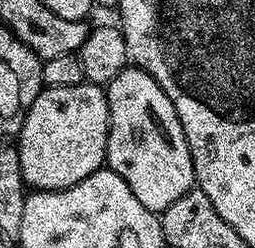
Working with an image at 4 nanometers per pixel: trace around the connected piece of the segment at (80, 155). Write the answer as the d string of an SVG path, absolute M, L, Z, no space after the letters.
M85 80L72 88L45 87L32 100L32 108L28 108L22 121L22 131L16 136L20 172L24 172L27 187L31 191L63 190L103 169L109 127L110 113L103 87Z

